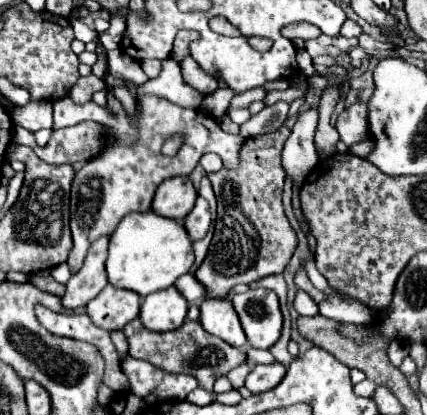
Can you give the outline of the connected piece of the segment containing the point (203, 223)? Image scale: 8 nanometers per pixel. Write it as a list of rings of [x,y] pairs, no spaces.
[[[198,197],[196,207],[194,207],[194,209],[186,215],[186,219],[184,219],[184,227],[186,227],[188,235],[190,235],[190,239],[192,239],[192,241],[202,239],[202,237],[208,233],[210,223],[212,223],[212,221],[210,221],[208,201],[202,199],[202,197]]]

